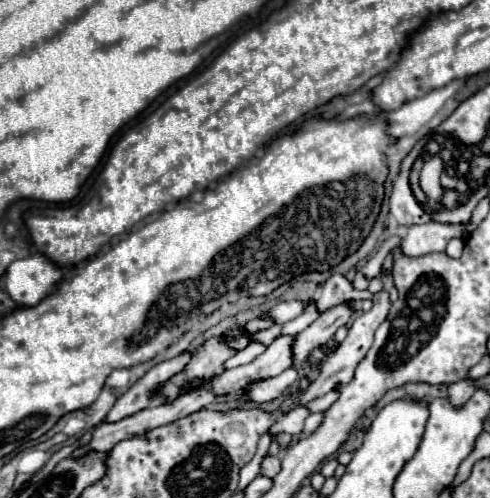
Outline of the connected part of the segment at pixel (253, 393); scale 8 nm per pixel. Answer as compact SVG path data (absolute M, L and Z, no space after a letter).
M283 371L277 377L253 383L247 389L247 399L255 401L255 403L265 403L265 401L277 399L285 389L289 389L293 383L297 383L297 377L299 377L297 371Z

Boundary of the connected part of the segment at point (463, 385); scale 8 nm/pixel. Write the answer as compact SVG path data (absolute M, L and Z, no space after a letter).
M461 379L453 385L449 385L449 401L453 407L461 407L461 403L467 403L469 397L473 395L473 381L471 379Z

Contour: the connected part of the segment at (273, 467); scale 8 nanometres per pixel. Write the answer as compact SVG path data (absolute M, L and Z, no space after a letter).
M267 455L265 461L263 461L263 465L261 465L261 475L275 477L279 471L281 471L281 461L277 457L269 457Z

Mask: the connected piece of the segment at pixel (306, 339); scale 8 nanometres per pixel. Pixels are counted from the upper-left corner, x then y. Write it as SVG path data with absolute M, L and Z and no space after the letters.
M345 303L321 313L305 331L295 335L295 339L293 339L293 363L303 365L307 361L307 357L313 351L317 351L317 347L323 347L335 335L335 331L351 319L351 315L353 315L353 309L347 307Z

